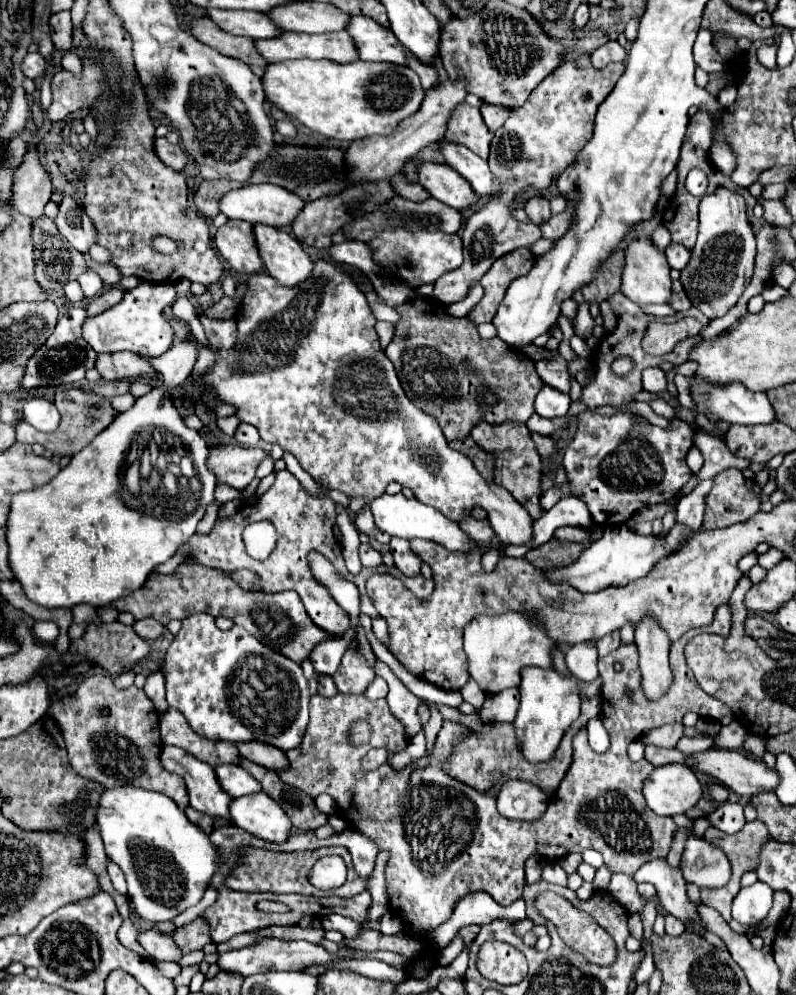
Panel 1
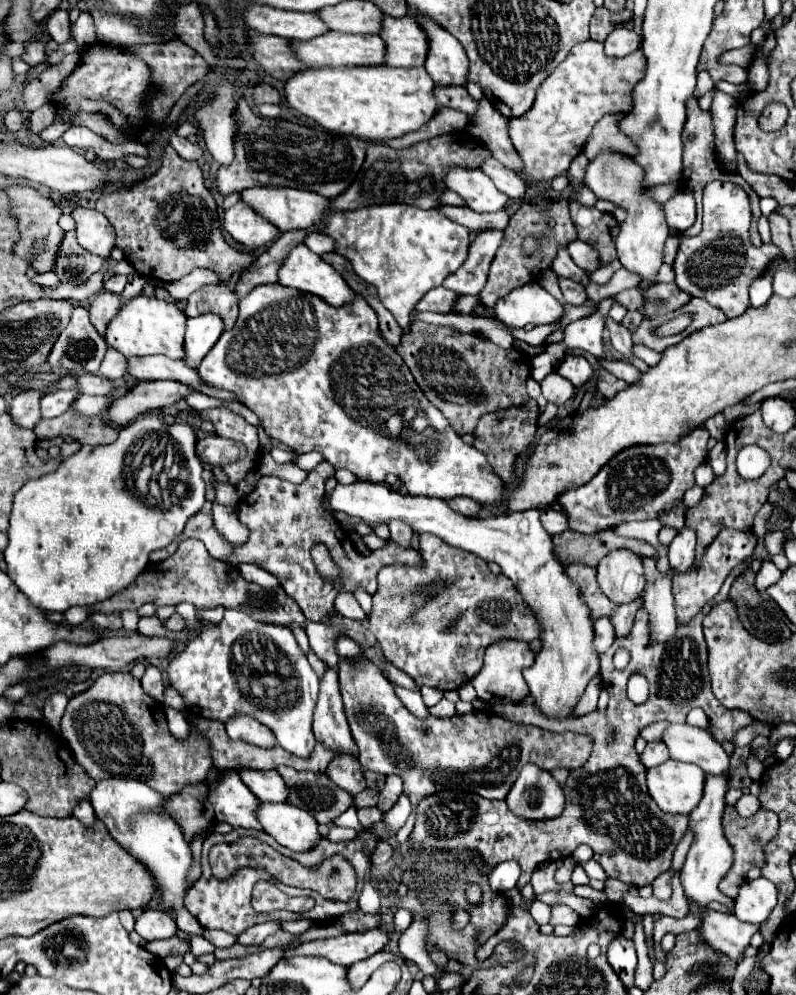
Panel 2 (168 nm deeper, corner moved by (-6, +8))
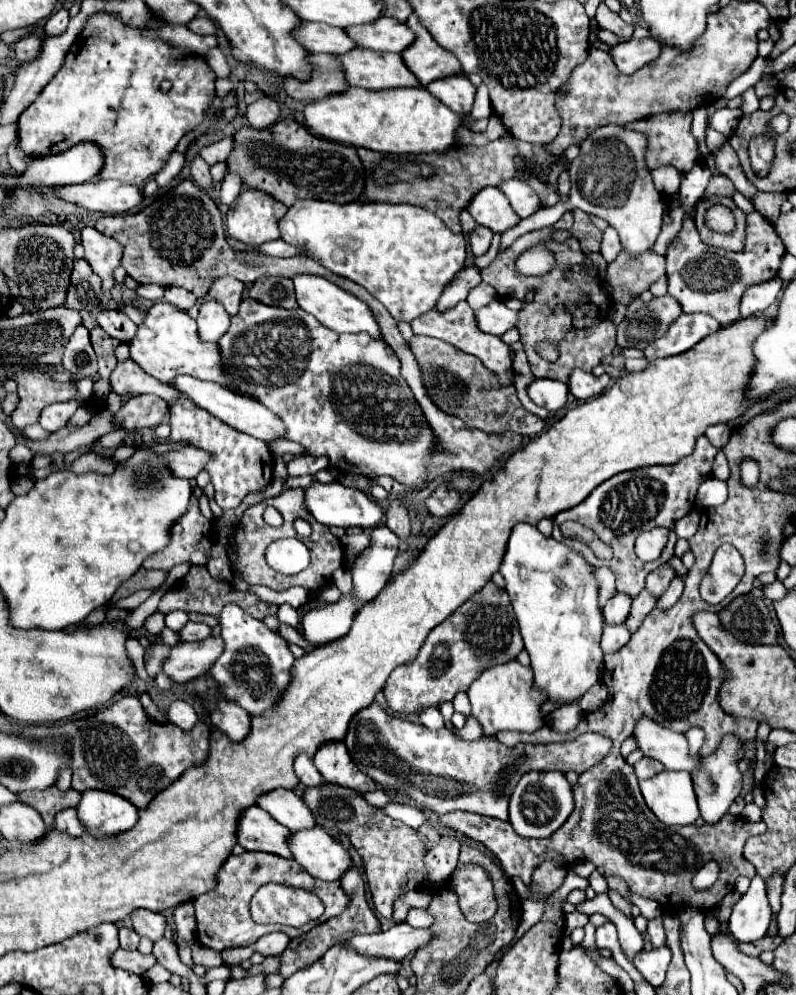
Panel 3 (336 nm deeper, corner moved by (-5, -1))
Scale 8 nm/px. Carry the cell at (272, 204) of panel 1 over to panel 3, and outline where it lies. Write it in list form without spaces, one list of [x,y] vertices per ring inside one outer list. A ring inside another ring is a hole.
[[[301,199],[293,207],[289,207],[285,217],[281,219],[279,229],[283,241],[303,247],[307,257],[319,261],[333,273],[363,285],[377,301],[381,301],[387,307],[387,311],[391,313],[391,317],[395,317],[395,321],[407,321],[407,323],[411,323],[413,319],[435,307],[443,289],[449,285],[455,273],[463,269],[467,257],[465,235],[455,235],[433,213],[407,203],[393,205],[393,203],[353,201],[345,205],[335,205],[327,201]]]

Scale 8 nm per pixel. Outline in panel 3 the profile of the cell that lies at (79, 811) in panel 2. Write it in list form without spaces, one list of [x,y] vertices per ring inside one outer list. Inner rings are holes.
[[[67,807],[67,811],[55,817],[55,829],[67,833],[71,837],[79,837],[83,833],[83,823],[79,823],[77,807]]]

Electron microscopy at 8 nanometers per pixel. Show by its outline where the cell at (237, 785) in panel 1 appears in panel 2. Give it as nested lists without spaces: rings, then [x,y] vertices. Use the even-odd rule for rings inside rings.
[[[244,768],[240,770],[242,782],[262,800],[262,802],[286,802],[288,800],[288,788],[282,776],[276,770],[252,770]]]

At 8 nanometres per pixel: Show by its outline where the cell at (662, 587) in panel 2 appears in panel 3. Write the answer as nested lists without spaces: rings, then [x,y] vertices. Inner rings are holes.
[[[667,563],[661,565],[659,569],[655,569],[651,575],[647,575],[647,583],[645,583],[645,589],[651,591],[651,595],[657,595],[661,597],[663,591],[669,587],[671,579],[675,577],[675,571],[673,567],[669,567]]]

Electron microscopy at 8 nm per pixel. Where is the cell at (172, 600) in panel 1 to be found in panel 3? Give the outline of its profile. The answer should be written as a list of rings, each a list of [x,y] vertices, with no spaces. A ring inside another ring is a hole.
[[[191,565],[189,573],[163,595],[159,611],[167,615],[181,609],[185,613],[219,617],[219,611],[223,611],[227,603],[239,603],[243,601],[243,595],[245,593],[233,591],[231,583],[215,581],[205,565]]]

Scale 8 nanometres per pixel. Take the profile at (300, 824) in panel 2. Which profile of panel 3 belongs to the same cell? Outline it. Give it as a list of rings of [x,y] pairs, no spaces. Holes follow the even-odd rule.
[[[311,827],[309,831],[291,831],[287,843],[293,861],[323,881],[339,879],[351,863],[349,853],[321,827]]]

